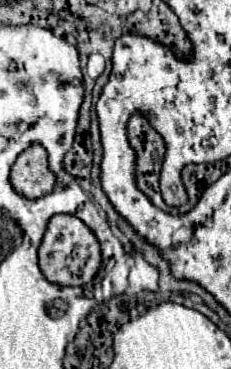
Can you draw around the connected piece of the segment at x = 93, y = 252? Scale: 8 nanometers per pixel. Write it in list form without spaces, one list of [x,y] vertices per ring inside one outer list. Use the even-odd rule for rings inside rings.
[[[58,214],[49,220],[45,238],[39,246],[39,266],[49,282],[61,286],[85,286],[101,270],[99,240],[77,216]]]

